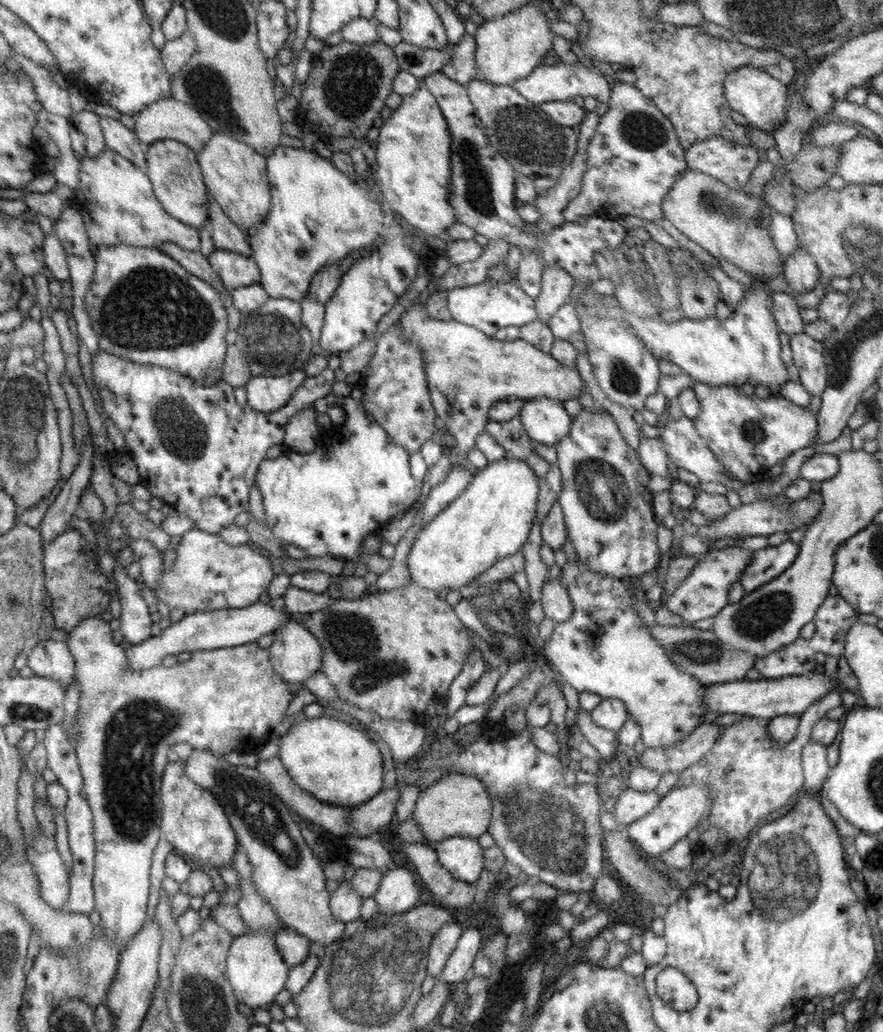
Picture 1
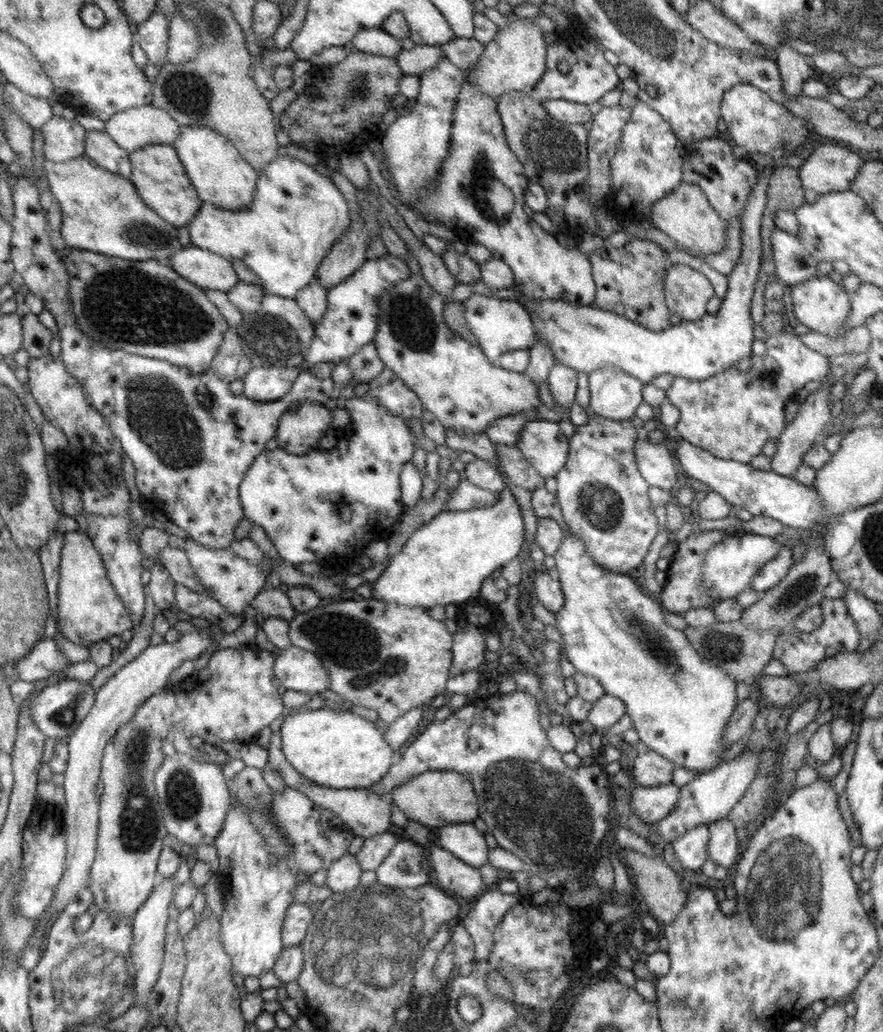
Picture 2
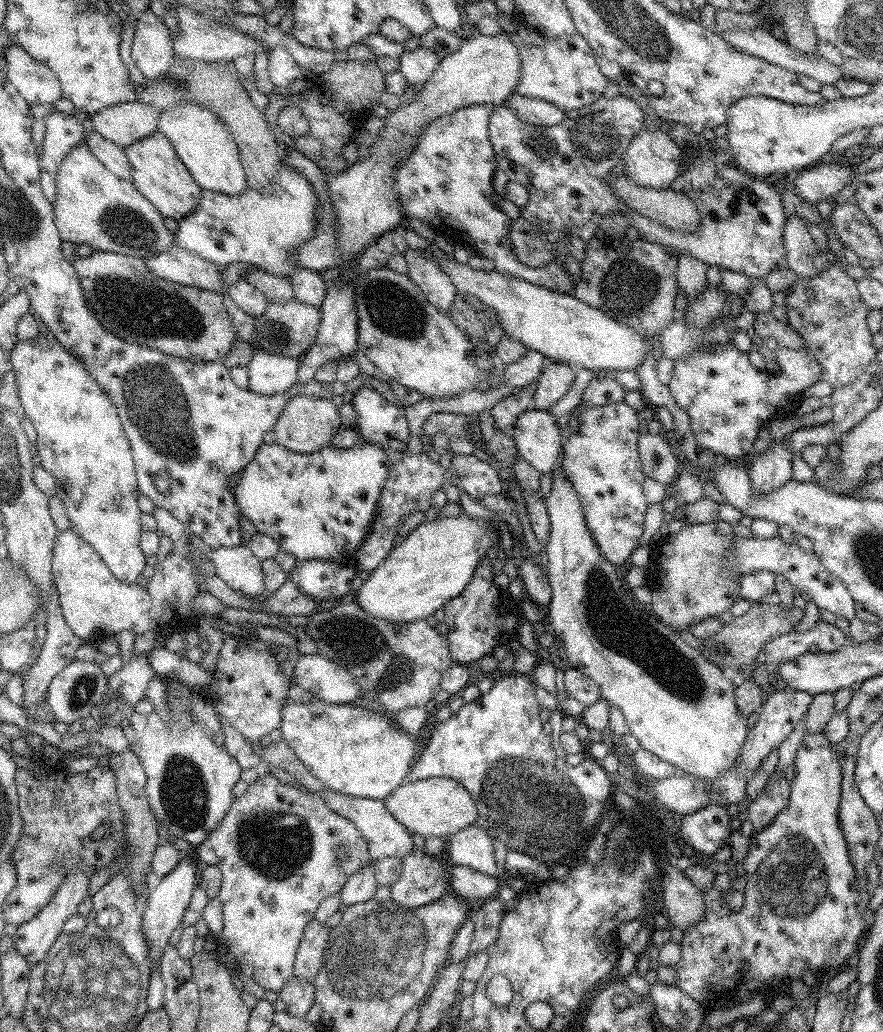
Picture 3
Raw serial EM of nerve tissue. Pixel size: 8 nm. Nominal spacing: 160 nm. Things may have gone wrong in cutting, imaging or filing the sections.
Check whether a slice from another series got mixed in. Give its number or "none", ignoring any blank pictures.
none

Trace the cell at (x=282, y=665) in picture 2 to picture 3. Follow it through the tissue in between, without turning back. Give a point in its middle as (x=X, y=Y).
(x=329, y=684)

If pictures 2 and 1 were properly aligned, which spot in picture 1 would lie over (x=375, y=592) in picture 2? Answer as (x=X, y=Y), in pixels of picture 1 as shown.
(x=383, y=586)

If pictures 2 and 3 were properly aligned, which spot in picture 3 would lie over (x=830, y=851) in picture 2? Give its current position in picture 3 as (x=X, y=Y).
(x=831, y=836)

